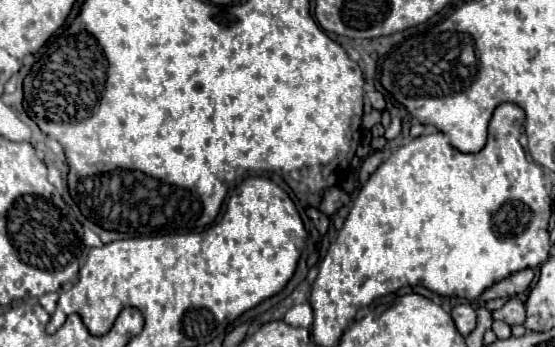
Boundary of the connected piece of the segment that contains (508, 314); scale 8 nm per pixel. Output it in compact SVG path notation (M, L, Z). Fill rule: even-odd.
M518 297L510 299L502 309L492 311L492 319L494 319L494 321L504 321L504 323L508 323L510 327L512 327L512 325L522 325L522 323L524 323L524 315L526 315L524 303L522 303Z

